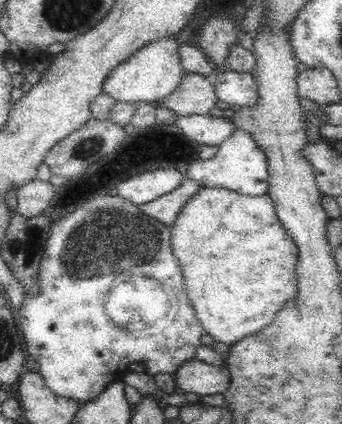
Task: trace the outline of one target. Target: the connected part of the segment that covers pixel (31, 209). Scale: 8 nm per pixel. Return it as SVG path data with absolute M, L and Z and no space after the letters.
M32 179L17 191L17 212L26 218L42 215L44 210L50 209L54 195L52 184Z

